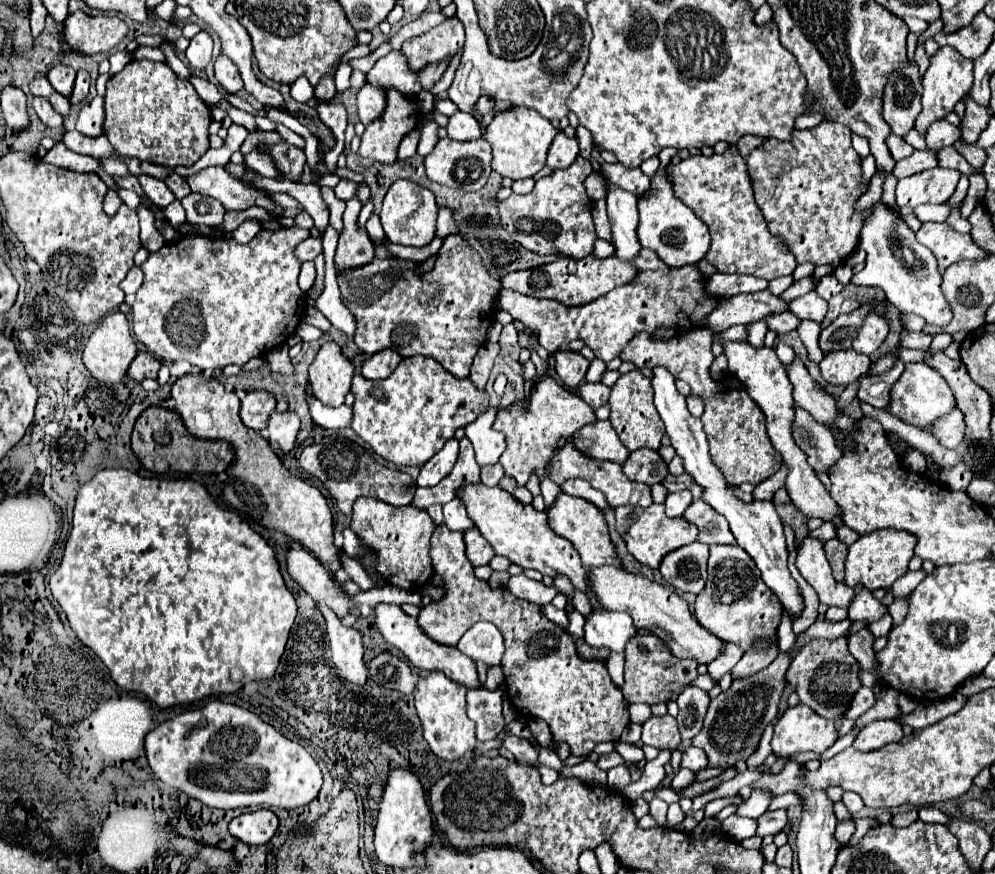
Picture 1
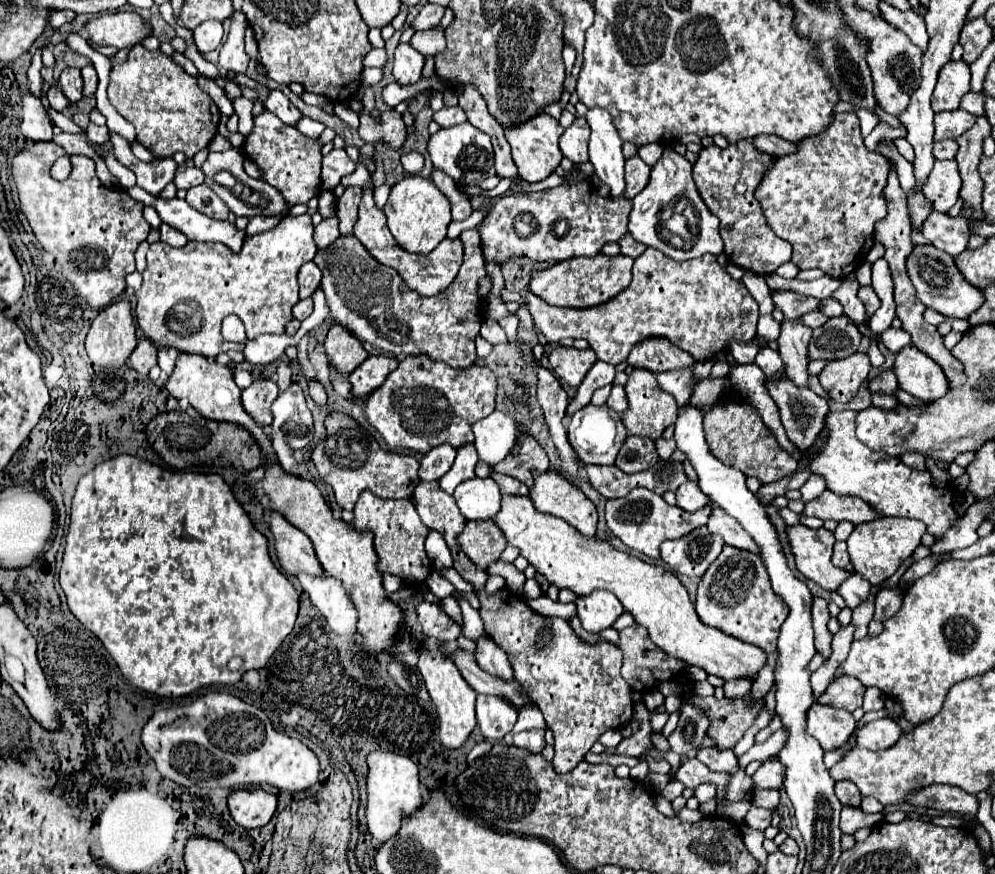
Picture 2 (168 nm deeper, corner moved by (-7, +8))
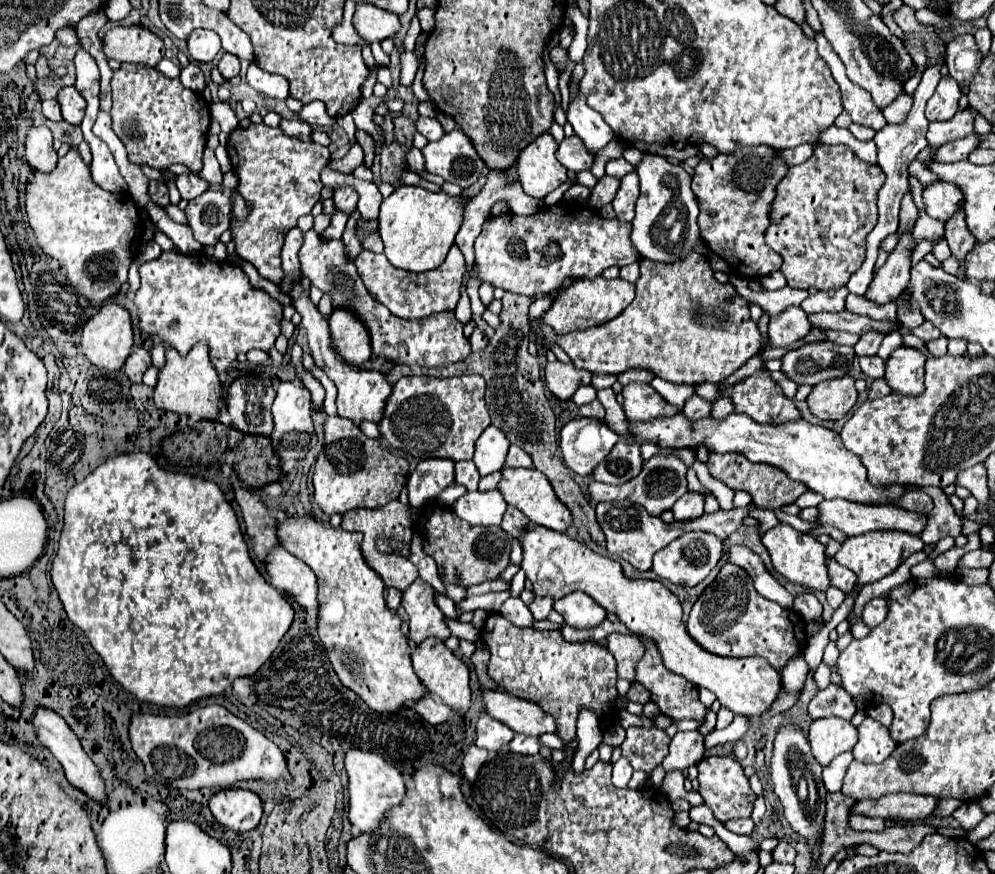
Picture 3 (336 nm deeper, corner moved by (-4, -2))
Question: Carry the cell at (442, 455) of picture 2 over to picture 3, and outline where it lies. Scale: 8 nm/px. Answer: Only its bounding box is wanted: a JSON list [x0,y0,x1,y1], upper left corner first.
[407,459,453,507]

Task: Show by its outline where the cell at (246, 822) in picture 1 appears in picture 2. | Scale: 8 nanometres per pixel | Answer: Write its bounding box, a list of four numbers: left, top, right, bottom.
[228,789,276,829]

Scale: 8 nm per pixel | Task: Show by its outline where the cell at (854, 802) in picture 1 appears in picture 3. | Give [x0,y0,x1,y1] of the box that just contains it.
[849,815,885,831]

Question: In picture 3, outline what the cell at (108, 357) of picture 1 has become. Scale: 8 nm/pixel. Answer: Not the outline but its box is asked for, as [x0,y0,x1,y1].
[81,303,133,373]

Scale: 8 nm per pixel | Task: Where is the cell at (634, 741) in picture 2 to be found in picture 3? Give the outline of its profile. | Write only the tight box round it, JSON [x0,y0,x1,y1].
[621,727,669,773]

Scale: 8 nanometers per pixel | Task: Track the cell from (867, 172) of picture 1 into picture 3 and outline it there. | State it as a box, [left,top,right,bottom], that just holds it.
[847,53,945,295]

